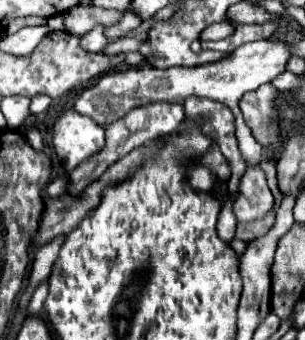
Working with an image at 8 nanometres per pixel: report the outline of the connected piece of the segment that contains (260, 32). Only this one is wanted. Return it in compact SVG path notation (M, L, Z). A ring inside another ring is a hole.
M236 23L234 35L230 35L226 41L218 41L218 43L216 41L210 41L210 49L216 49L218 47L218 51L230 53L230 49L236 49L236 47L240 47L244 43L252 43L256 39L270 37L276 27L278 27L276 23L266 23L266 25L238 25Z

